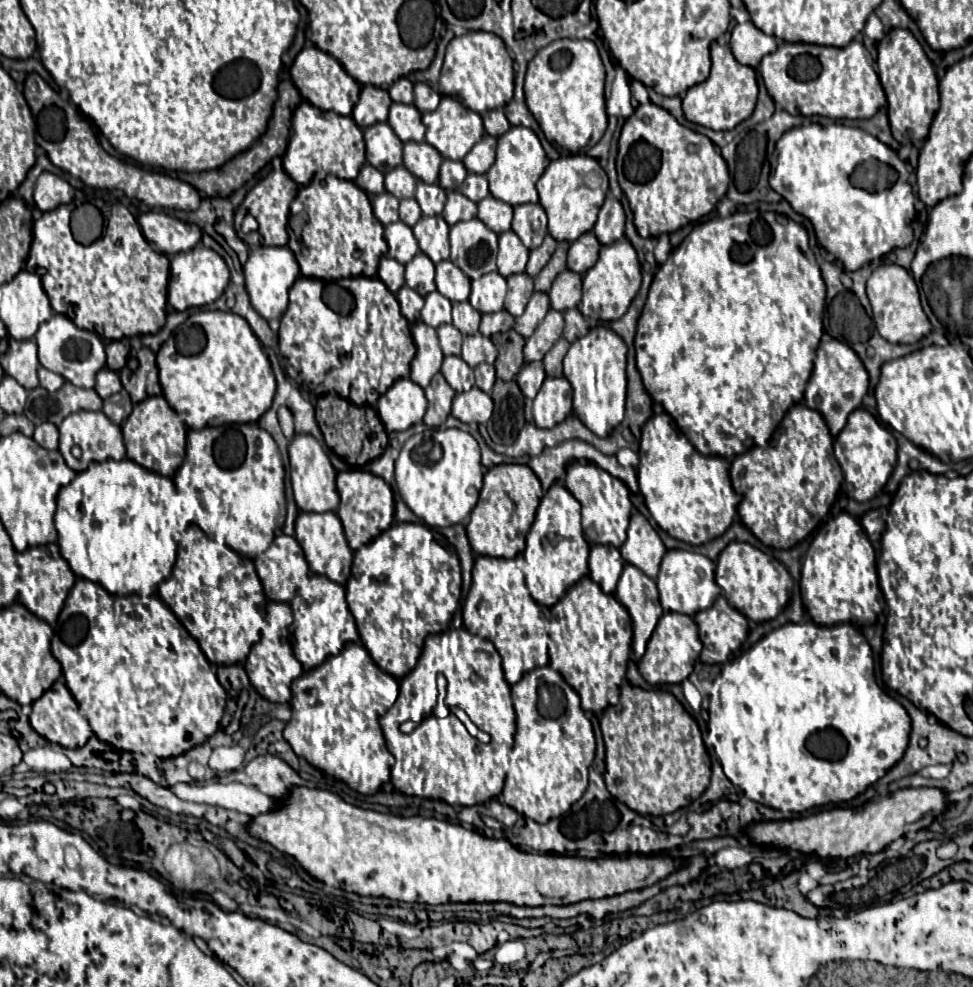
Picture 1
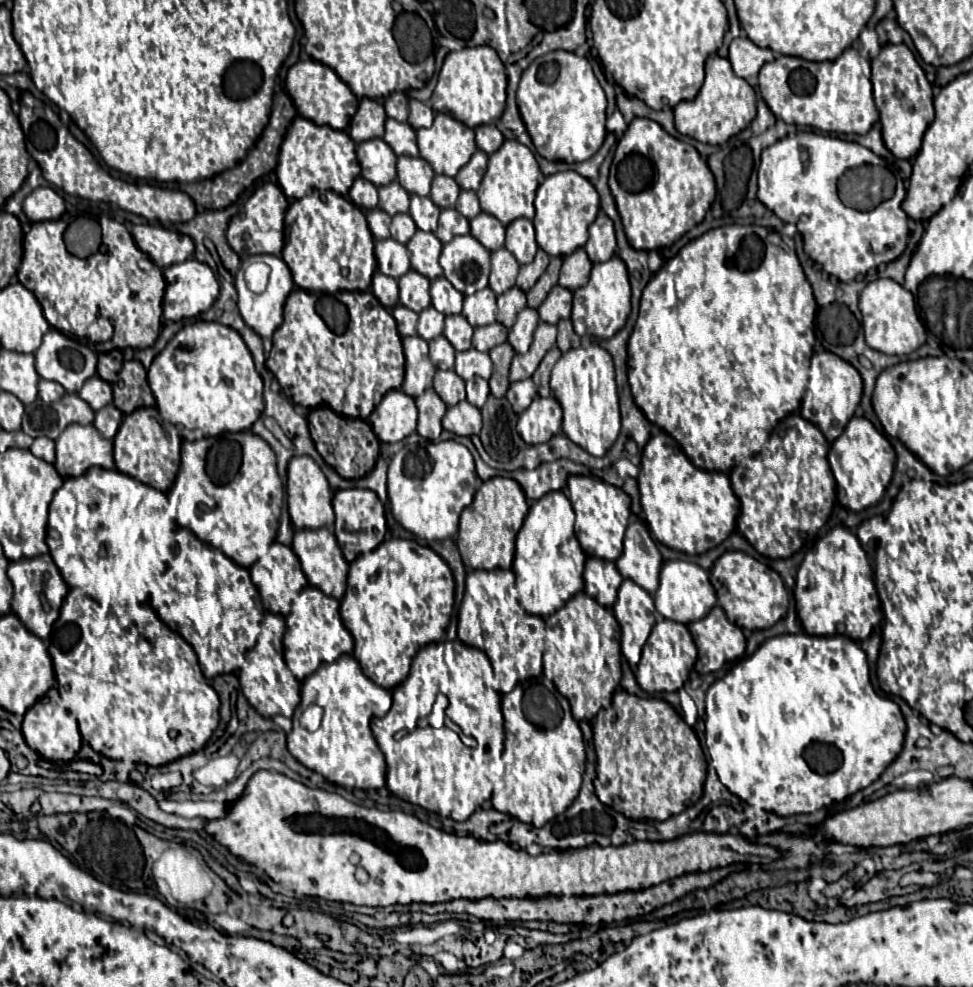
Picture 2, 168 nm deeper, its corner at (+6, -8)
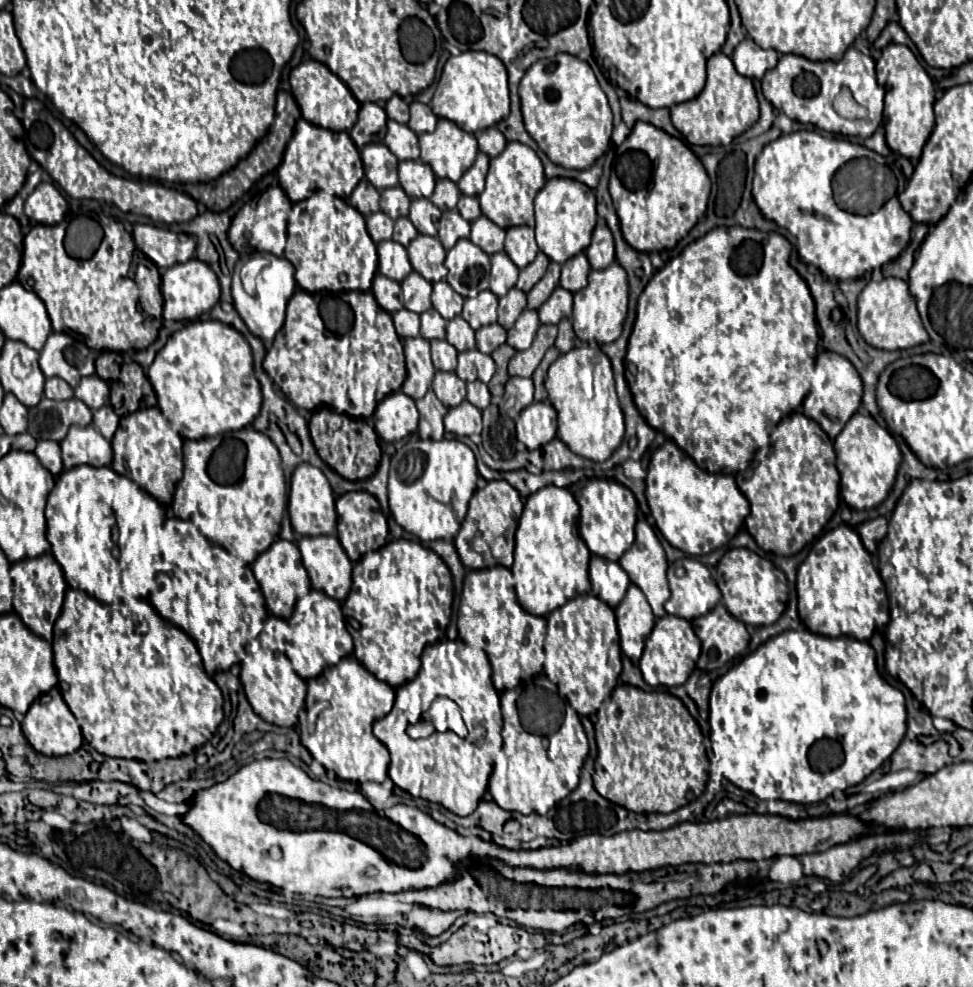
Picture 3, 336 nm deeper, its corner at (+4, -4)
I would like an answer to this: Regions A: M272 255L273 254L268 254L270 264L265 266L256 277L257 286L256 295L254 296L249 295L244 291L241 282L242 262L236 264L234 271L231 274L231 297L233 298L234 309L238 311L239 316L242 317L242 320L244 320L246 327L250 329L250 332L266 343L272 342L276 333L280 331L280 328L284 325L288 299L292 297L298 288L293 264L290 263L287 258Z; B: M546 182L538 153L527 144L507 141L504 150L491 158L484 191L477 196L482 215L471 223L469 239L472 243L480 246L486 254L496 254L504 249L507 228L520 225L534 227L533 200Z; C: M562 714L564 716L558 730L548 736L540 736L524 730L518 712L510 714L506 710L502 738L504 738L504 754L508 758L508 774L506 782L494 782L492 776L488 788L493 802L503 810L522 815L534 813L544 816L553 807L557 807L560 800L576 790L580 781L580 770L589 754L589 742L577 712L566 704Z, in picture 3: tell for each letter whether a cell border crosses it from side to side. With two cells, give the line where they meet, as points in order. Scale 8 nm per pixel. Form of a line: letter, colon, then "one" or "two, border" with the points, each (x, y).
A: one
B: two, border (482, 215), (489, 217), (497, 225), (505, 229)
C: one

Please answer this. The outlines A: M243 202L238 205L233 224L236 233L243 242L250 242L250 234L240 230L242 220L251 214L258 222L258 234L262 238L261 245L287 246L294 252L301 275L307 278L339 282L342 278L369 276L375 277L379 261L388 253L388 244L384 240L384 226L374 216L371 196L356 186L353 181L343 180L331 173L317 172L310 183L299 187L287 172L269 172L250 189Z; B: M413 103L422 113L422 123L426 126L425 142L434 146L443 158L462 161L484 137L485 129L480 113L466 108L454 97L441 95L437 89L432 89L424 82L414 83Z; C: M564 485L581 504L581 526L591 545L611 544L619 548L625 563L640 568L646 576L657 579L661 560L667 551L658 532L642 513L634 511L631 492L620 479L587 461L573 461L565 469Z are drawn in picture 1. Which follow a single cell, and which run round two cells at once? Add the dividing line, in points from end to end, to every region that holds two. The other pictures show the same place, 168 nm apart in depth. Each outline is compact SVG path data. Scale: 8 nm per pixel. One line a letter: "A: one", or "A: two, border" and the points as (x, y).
A: two, border (299, 187), (289, 205), (286, 228), (288, 236), (287, 245)
B: two, border (441, 95), (439, 103), (434, 109), (422, 113)
C: two, border (634, 511), (628, 520), (626, 537), (619, 547)

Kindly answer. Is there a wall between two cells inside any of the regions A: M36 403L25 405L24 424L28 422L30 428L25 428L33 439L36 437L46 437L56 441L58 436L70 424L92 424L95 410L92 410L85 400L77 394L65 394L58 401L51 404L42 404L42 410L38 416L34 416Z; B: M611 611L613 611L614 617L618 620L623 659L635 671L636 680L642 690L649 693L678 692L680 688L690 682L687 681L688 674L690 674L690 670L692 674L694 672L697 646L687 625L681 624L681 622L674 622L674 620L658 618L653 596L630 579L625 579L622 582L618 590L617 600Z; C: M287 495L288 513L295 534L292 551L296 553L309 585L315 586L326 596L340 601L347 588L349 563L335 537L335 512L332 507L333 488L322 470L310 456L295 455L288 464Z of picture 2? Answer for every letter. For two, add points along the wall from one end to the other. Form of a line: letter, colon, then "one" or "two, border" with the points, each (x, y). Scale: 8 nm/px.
A: one
B: two, border (658, 618), (641, 647), (636, 671)
C: two, border (295, 530), (326, 527), (333, 532)

